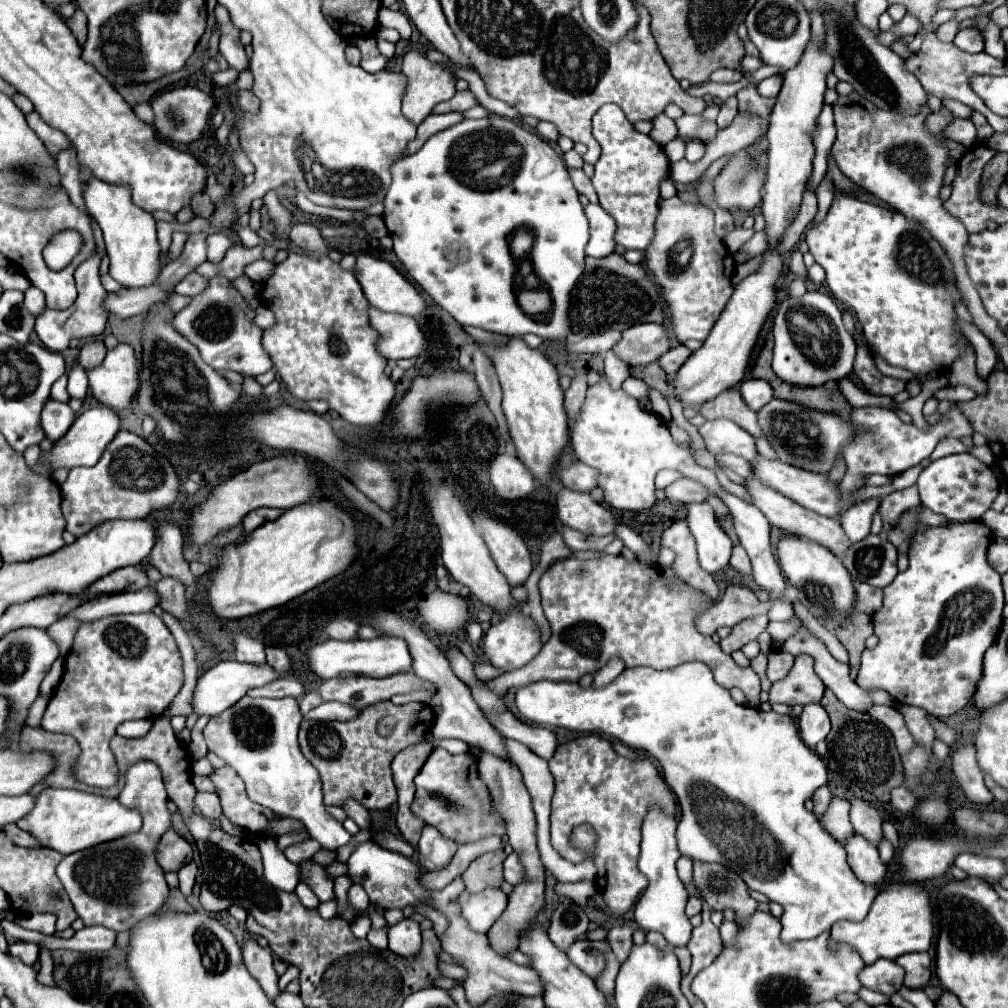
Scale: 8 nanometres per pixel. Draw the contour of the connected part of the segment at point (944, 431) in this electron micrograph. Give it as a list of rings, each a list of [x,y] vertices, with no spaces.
[[[953,404],[951,410],[941,416],[939,422],[935,422],[927,428],[917,428],[913,422],[905,424],[899,420],[899,416],[891,408],[879,408],[879,406],[855,408],[851,414],[851,424],[855,428],[855,434],[843,450],[845,462],[847,462],[847,474],[839,484],[839,488],[847,500],[851,498],[849,492],[865,486],[863,476],[875,474],[875,472],[881,472],[885,476],[887,474],[897,476],[897,474],[905,472],[907,468],[917,466],[921,460],[929,458],[931,452],[935,450],[935,446],[939,444],[939,440],[943,440],[943,438],[961,440],[965,436],[973,436],[973,426],[969,424],[969,420],[965,420],[965,416],[961,416],[961,412],[957,412],[957,404]]]

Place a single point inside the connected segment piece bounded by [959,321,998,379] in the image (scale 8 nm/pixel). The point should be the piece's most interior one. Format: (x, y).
(986, 356)

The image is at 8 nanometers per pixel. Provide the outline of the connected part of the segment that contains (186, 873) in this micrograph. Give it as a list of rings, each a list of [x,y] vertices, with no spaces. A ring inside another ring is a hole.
[[[195,862],[185,864],[185,866],[177,872],[177,876],[179,876],[179,890],[181,890],[185,896],[191,894],[191,888],[193,888],[193,884],[195,884],[195,874],[197,874],[197,864],[195,864]]]

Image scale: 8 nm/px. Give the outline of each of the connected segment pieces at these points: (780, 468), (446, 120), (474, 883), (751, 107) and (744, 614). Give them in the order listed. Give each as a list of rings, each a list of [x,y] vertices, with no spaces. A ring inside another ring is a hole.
[[[757,458],[753,462],[755,468],[755,478],[759,478],[763,484],[775,488],[783,496],[791,498],[793,502],[821,514],[821,516],[831,516],[835,518],[837,512],[841,512],[841,492],[837,492],[837,484],[831,482],[829,474],[815,474],[815,472],[805,472],[801,468],[793,468],[791,464],[779,462],[779,460],[767,460],[767,458]]]
[[[459,112],[431,114],[429,118],[425,118],[425,120],[419,124],[419,128],[417,128],[417,138],[411,140],[411,142],[407,144],[405,154],[413,154],[413,152],[417,152],[417,150],[427,142],[429,136],[433,136],[433,134],[445,130],[445,128],[451,128],[453,124],[457,124],[457,122],[461,122],[461,120],[463,120],[463,116],[461,116]]]
[[[503,850],[489,852],[489,854],[483,854],[477,860],[473,860],[471,866],[463,872],[465,890],[469,894],[475,894],[475,892],[483,892],[489,886],[501,888],[501,884],[503,884],[503,860],[505,860]]]
[[[749,84],[747,88],[736,94],[738,108],[741,112],[751,112],[757,116],[769,116],[775,106],[775,98],[765,98],[757,92],[757,84]]]
[[[731,584],[721,600],[717,600],[699,620],[697,630],[705,636],[713,636],[717,628],[729,626],[733,628],[739,624],[739,620],[745,620],[749,616],[759,616],[769,612],[769,602],[759,602],[757,596],[745,588]]]

